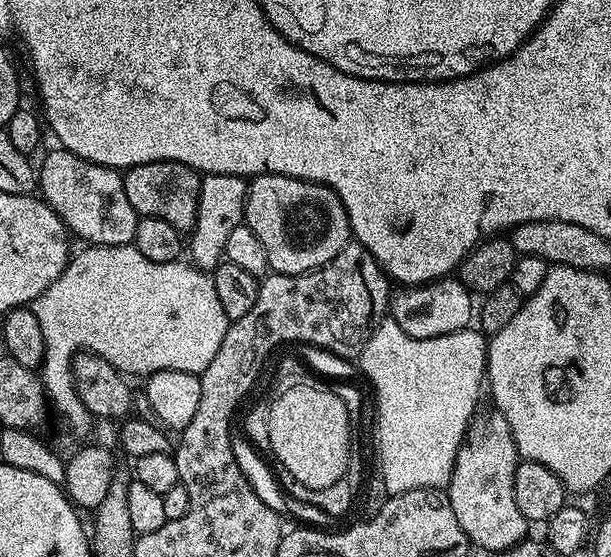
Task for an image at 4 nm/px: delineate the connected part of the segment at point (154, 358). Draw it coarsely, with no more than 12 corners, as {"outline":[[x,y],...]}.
{"outline":[[89,245],[31,302],[46,387],[82,351],[200,375],[231,324],[213,278]]}

